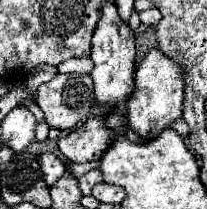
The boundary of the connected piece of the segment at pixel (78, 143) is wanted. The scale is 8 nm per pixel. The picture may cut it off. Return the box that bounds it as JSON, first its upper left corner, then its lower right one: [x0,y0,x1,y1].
[59,117,113,163]

